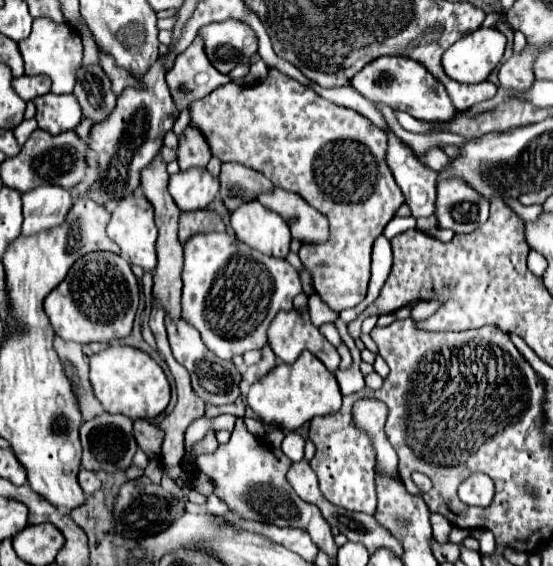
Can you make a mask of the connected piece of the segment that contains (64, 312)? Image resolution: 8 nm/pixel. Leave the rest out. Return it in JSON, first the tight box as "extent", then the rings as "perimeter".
{"extent":[43,252,139,344],"perimeter":[[[91,252],[79,258],[67,278],[43,302],[57,336],[79,344],[111,342],[131,334],[139,306],[139,284],[129,262],[113,252]]]}

